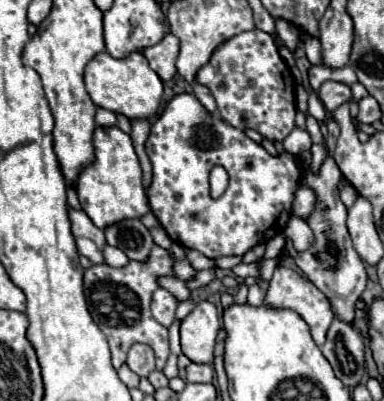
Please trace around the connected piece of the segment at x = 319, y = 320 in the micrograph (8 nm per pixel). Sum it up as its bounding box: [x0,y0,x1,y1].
[264,265,334,347]

